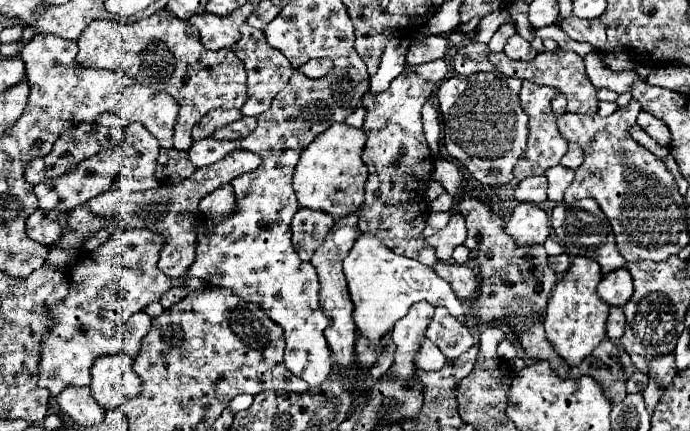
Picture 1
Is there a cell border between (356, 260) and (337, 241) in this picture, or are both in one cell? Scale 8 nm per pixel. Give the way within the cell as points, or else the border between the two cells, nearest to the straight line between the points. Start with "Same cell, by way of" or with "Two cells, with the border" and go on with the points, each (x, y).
Two cells, with the border (357, 335), (352, 318), (354, 305), (346, 284), (343, 261), (353, 248), (355, 241), (360, 237), (360, 234)

